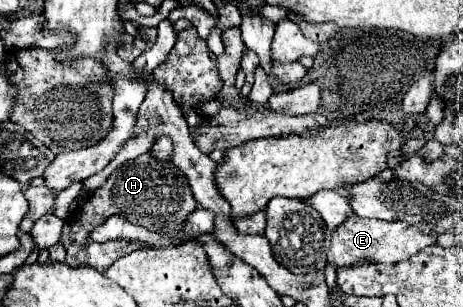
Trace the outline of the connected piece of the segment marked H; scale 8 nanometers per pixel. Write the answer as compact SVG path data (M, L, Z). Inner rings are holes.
M150 153L140 155L134 161L126 161L120 169L108 175L102 187L98 187L92 197L86 199L86 203L80 207L80 211L74 211L62 231L60 243L66 247L66 263L70 267L88 265L98 271L108 269L114 261L120 257L132 253L134 249L144 249L146 245L136 245L136 241L106 241L96 243L90 239L90 233L94 227L102 225L108 217L124 213L128 221L140 227L156 229L156 233L176 233L180 225L184 225L184 217L188 217L190 209L196 209L196 199L192 197L192 191L188 189L188 181L184 181L184 173L176 169L174 165L168 165L168 161L156 161Z

